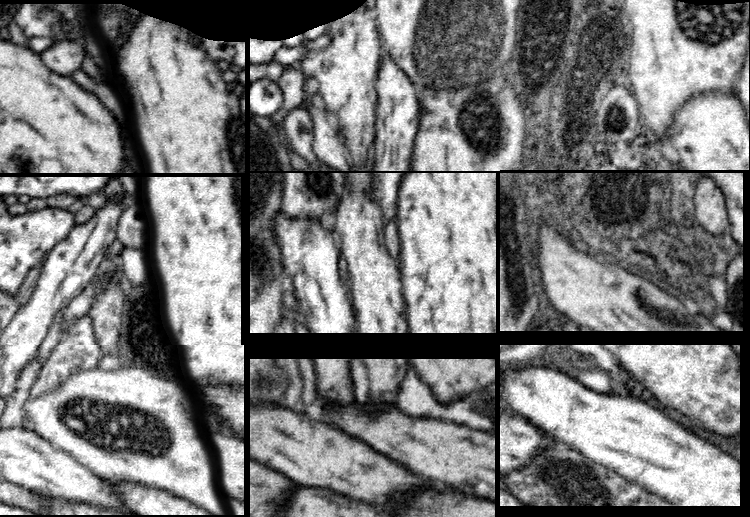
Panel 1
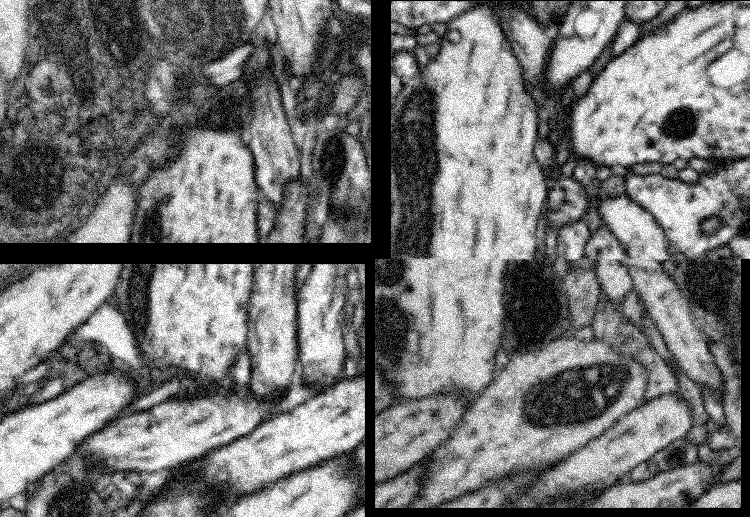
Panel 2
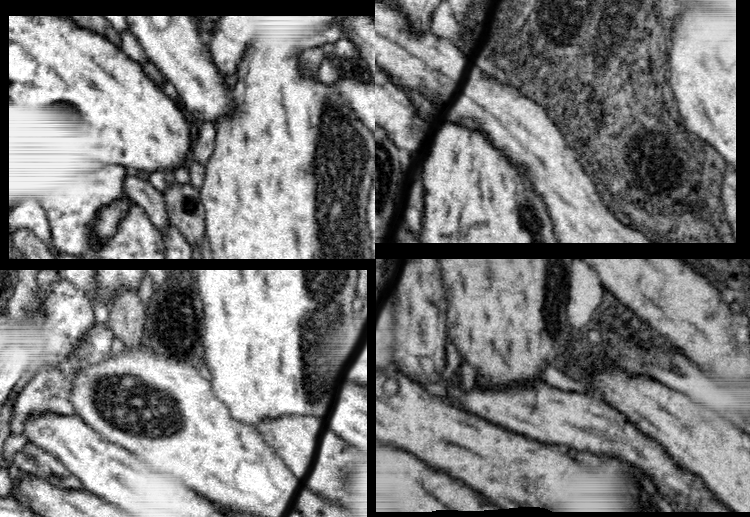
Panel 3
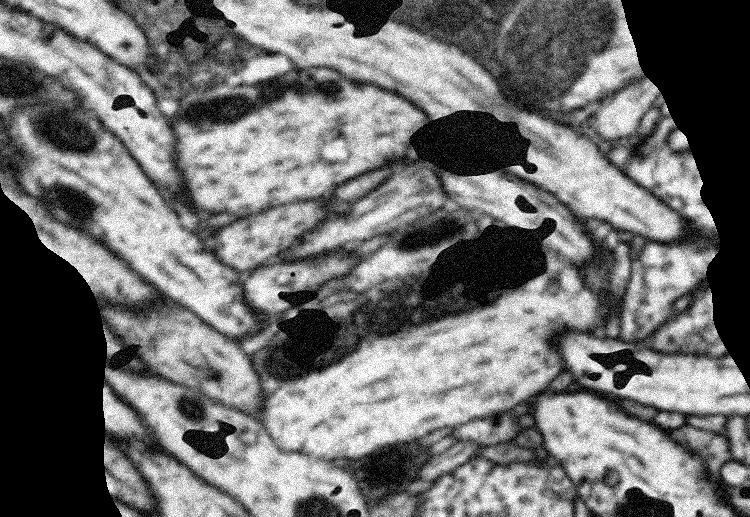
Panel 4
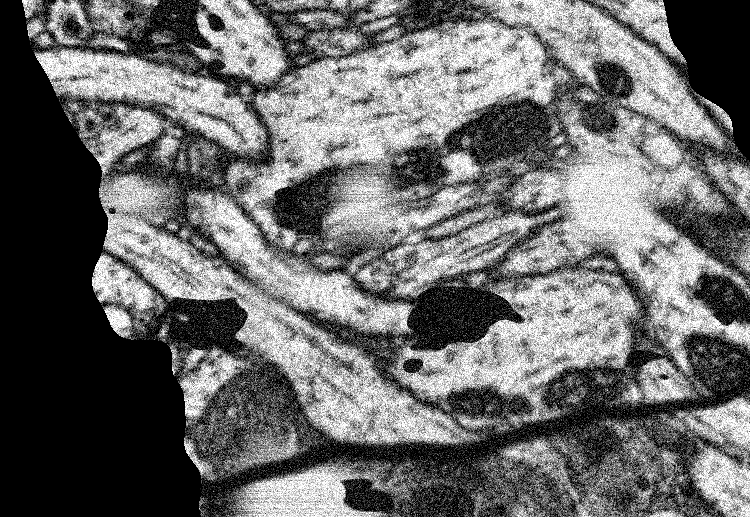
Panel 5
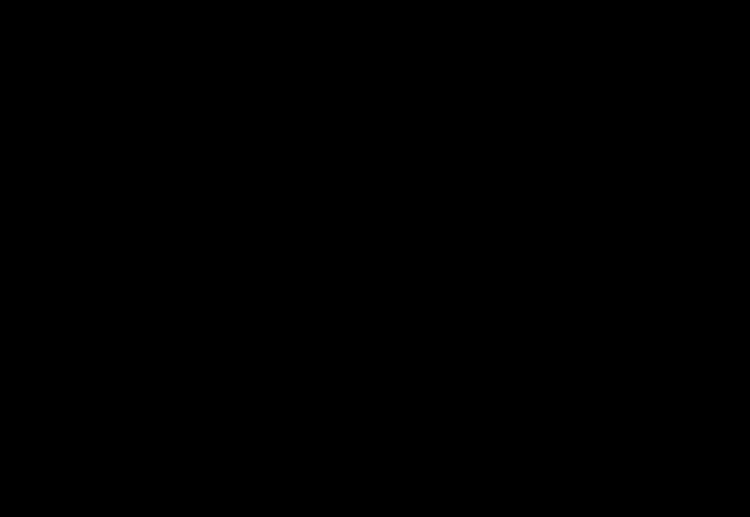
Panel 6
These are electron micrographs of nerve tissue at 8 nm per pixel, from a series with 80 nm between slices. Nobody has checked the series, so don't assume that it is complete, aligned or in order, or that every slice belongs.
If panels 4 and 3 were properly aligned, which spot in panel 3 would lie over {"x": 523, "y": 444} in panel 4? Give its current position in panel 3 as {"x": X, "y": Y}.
{"x": 163, "y": 202}

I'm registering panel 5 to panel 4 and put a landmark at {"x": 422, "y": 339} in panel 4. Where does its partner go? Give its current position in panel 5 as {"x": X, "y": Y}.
{"x": 378, "y": 139}

